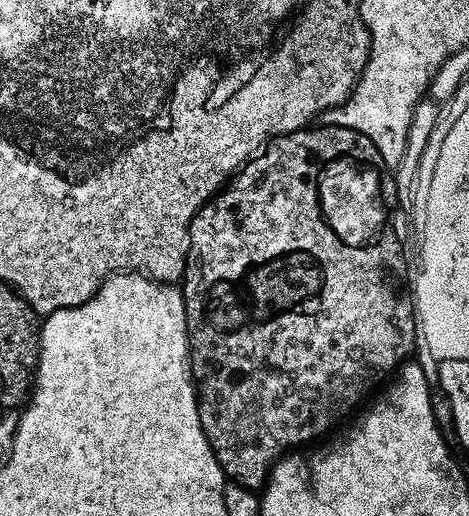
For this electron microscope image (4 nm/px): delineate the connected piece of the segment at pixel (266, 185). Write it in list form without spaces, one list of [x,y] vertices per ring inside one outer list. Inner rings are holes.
[[[322,122],[317,126],[307,126],[295,132],[277,136],[275,140],[271,140],[263,151],[259,152],[258,155],[254,156],[251,160],[247,160],[246,163],[226,181],[222,191],[219,192],[217,196],[211,198],[211,200],[194,215],[194,220],[190,223],[190,249],[186,255],[186,269],[180,281],[184,306],[186,307],[186,337],[188,338],[188,346],[190,347],[190,374],[194,381],[194,394],[198,397],[200,426],[208,438],[208,446],[212,446],[212,454],[216,454],[216,462],[220,462],[222,472],[226,475],[227,481],[239,484],[245,488],[261,489],[266,481],[270,479],[270,470],[274,461],[281,460],[282,457],[287,455],[291,450],[301,449],[298,448],[301,444],[306,444],[309,440],[314,440],[317,436],[324,435],[341,416],[348,415],[350,408],[356,407],[378,383],[380,383],[379,385],[383,383],[382,375],[384,375],[385,372],[391,371],[390,373],[393,373],[395,369],[409,357],[406,355],[408,355],[409,352],[411,355],[411,353],[415,351],[418,338],[418,322],[416,319],[412,286],[404,282],[404,290],[402,290],[402,284],[398,284],[398,278],[388,280],[388,278],[384,278],[384,274],[382,274],[382,215],[379,214],[379,210],[382,208],[382,172],[386,168],[384,158],[380,158],[380,150],[376,150],[376,146],[372,146],[370,139],[364,138],[364,134],[360,134],[360,130],[348,130],[344,126],[336,126],[335,124]],[[334,212],[370,212],[370,214],[373,214],[370,241],[368,241],[367,244],[350,244],[354,240],[354,232],[350,227],[360,227],[362,220],[358,216],[340,217],[338,220],[339,226],[346,228],[343,230],[341,236],[341,234],[334,229]]]

